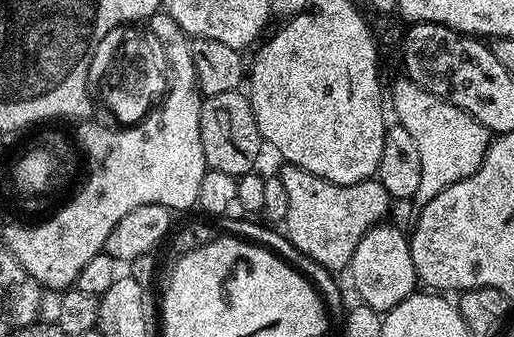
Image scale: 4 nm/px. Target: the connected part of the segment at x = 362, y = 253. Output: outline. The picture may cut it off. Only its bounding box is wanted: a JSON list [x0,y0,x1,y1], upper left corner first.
[350,224,418,312]

